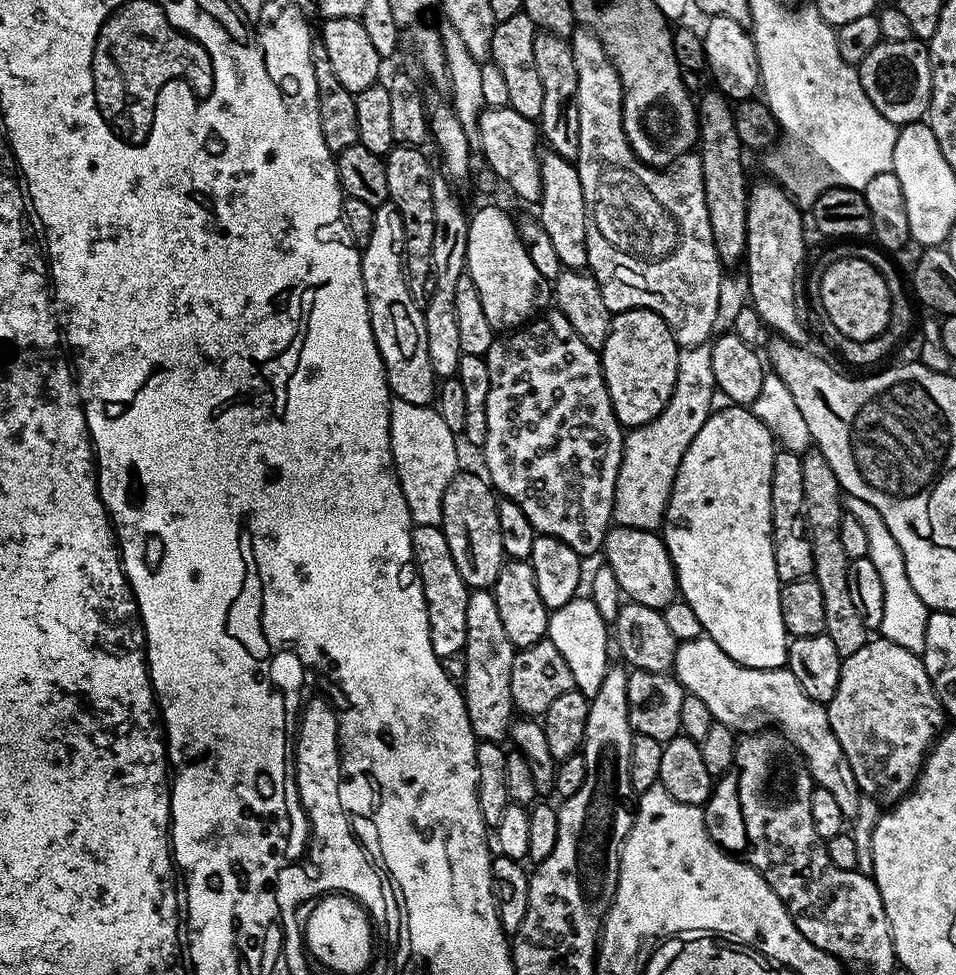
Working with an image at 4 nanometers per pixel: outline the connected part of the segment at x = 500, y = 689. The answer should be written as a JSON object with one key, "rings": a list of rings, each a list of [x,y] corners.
{"rings":[[[472,590],[466,602],[466,647],[463,651],[466,658],[466,678],[462,682],[464,705],[470,718],[472,733],[480,742],[500,742],[509,735],[514,709],[510,694],[510,670],[514,649],[510,638],[506,638],[506,630],[502,626],[502,618],[498,615],[498,602],[491,590]]]}

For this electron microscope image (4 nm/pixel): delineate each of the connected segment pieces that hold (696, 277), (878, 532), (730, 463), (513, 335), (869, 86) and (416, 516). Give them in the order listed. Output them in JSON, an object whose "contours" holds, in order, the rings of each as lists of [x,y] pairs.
{"contours":[[[[580,26],[572,33],[570,43],[574,54],[574,66],[578,70],[578,158],[574,163],[578,170],[578,178],[582,182],[582,198],[586,198],[586,250],[588,251],[588,268],[592,277],[596,279],[602,290],[602,298],[606,302],[609,312],[615,314],[625,312],[631,308],[645,308],[664,319],[666,326],[670,326],[670,330],[680,348],[693,348],[699,344],[709,343],[714,336],[712,328],[717,327],[718,290],[722,279],[722,265],[710,230],[710,214],[706,210],[706,194],[702,182],[702,162],[699,155],[681,156],[676,163],[670,164],[666,168],[651,168],[649,164],[642,163],[634,154],[634,150],[624,133],[624,127],[622,126],[624,87],[618,78],[618,70],[612,65],[612,60],[606,54],[602,42],[589,28]]],[[[845,495],[842,500],[844,511],[849,516],[858,518],[862,527],[866,530],[868,541],[868,554],[870,562],[878,569],[878,575],[882,577],[882,591],[886,593],[886,606],[882,610],[882,622],[878,632],[881,637],[906,650],[917,654],[923,653],[926,642],[926,622],[930,609],[914,594],[914,586],[910,586],[910,578],[906,578],[906,562],[902,550],[898,550],[898,542],[894,542],[894,534],[882,522],[882,514],[870,502],[862,502],[862,498],[854,498]]],[[[748,406],[713,411],[678,466],[662,525],[668,553],[676,568],[678,592],[693,608],[708,636],[734,662],[747,668],[782,668],[788,662],[790,637],[782,622],[781,583],[774,566],[770,482],[778,451],[772,431]]],[[[548,310],[539,318],[525,323],[523,326],[500,334],[493,339],[486,357],[490,370],[490,398],[486,398],[486,442],[482,449],[484,468],[487,479],[493,489],[503,499],[514,502],[526,518],[530,518],[530,526],[541,536],[558,538],[558,542],[566,542],[570,550],[574,550],[582,558],[588,558],[604,547],[604,536],[613,523],[612,508],[615,506],[615,484],[618,482],[620,463],[623,461],[625,429],[614,414],[614,406],[610,402],[610,394],[604,385],[604,371],[600,365],[597,349],[586,346],[578,334],[574,334],[574,326],[566,322],[561,312]]],[[[915,38],[906,42],[881,40],[858,66],[858,71],[866,98],[870,98],[878,114],[890,118],[890,122],[903,126],[915,124],[927,117],[928,103],[932,97],[932,71],[927,47],[921,41]]],[[[393,399],[388,409],[392,460],[396,463],[396,477],[400,480],[413,525],[443,525],[442,502],[446,486],[450,486],[461,467],[460,456],[456,453],[457,433],[442,422],[442,414],[435,407]]]]}

